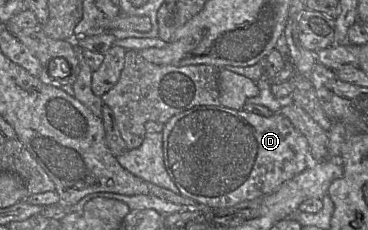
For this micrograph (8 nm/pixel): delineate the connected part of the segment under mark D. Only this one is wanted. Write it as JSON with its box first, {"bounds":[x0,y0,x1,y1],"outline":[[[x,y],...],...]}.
{"bounds":[161,105,312,208],"outline":[[[199,105],[172,116],[161,133],[163,160],[171,180],[182,195],[210,208],[227,208],[271,194],[312,163],[306,137],[280,113],[264,117],[222,105]]]}

